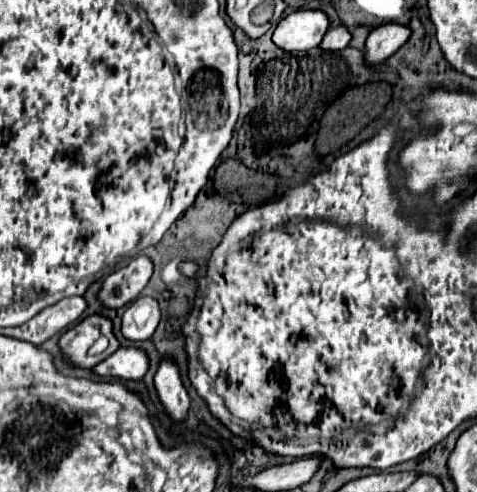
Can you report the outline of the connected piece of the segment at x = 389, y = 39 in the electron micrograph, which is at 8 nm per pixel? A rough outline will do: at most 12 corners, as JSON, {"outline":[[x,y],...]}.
{"outline":[[403,24],[373,28],[365,44],[369,62],[383,62],[411,36]]}

